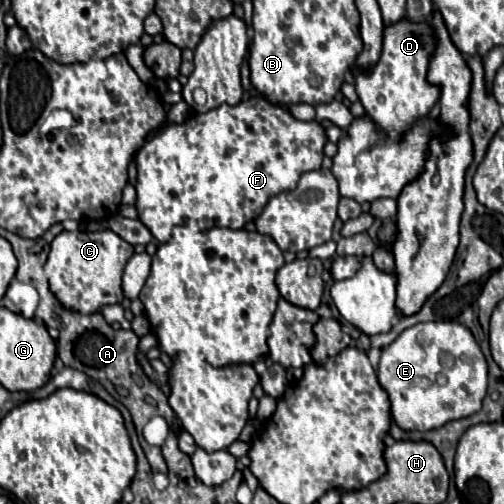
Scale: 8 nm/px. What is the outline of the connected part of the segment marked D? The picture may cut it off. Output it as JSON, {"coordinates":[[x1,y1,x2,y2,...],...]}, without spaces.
{"coordinates":[[403,19,395,25,385,27,383,37,383,53,377,65,369,71,355,71,355,89,359,99,367,111,367,115,385,129,385,133,393,133,393,137,401,137,417,117,427,117,435,103,439,101,439,87,427,81,429,59,435,53,437,41,433,29,427,21,413,23]]}

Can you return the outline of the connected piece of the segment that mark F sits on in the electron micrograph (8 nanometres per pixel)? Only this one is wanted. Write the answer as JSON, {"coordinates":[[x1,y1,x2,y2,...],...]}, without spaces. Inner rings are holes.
{"coordinates":[[249,97,245,101,241,101,239,105,219,105,217,109,211,109,203,115,193,115,189,117,185,123,169,123,165,129,161,129,151,141,147,141,139,155,137,155,137,211,139,211,139,219,153,231,155,239,165,243,165,237,171,235,171,227,175,225,185,225,185,227,199,227,199,229,211,229,211,227,231,227,231,229,241,229,247,221,253,221,267,205,267,201,277,195,277,193,283,193,283,191,289,191,289,189,295,189,297,187,297,181,299,177,305,173,305,171,313,171,313,169,319,169,321,167,321,161,323,161,323,147,327,143,327,135,325,135,325,129,323,125,319,125,317,121,299,121,295,119,287,107,279,107,279,105,273,105,269,101,265,101,263,97]]}

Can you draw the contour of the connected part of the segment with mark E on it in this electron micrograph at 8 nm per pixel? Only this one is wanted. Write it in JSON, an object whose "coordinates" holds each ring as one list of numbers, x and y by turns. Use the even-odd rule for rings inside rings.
{"coordinates":[[427,321,405,329,391,345,383,347,377,377,389,393,393,421,403,431,431,431,449,421,469,417,481,409,481,401,487,395,487,361,481,347,465,325,451,321]]}

